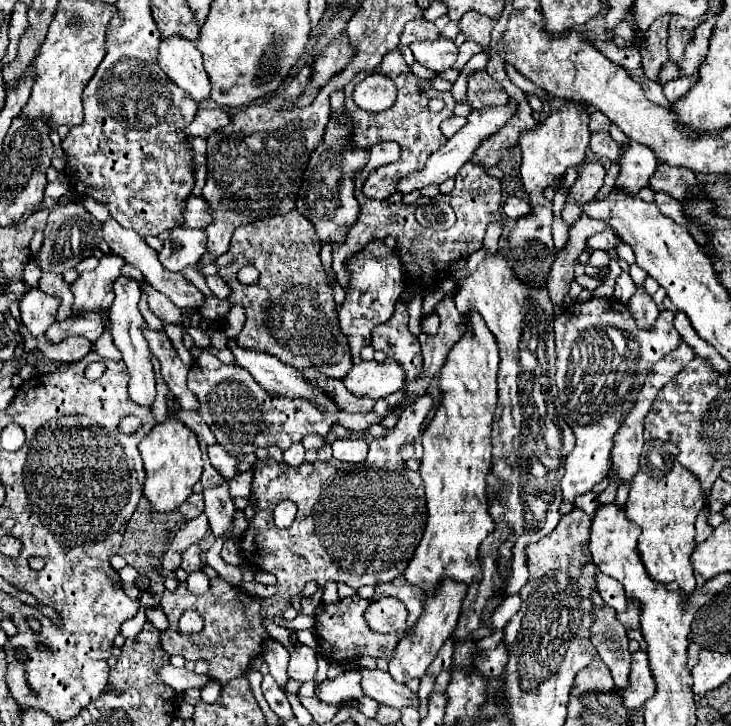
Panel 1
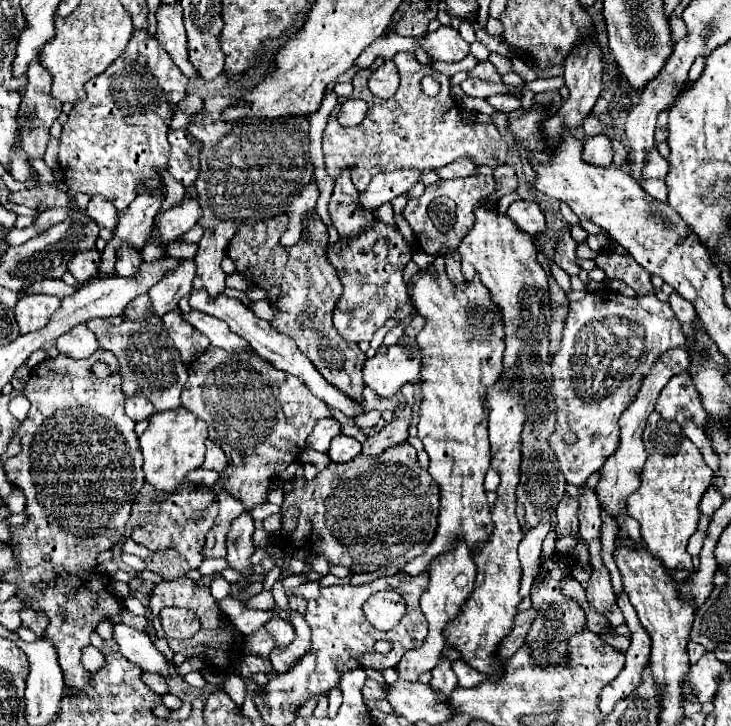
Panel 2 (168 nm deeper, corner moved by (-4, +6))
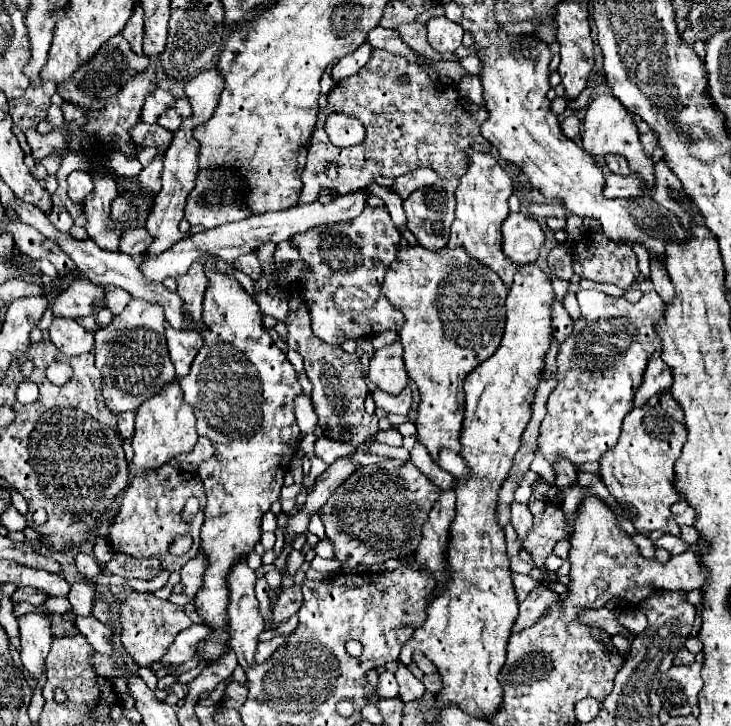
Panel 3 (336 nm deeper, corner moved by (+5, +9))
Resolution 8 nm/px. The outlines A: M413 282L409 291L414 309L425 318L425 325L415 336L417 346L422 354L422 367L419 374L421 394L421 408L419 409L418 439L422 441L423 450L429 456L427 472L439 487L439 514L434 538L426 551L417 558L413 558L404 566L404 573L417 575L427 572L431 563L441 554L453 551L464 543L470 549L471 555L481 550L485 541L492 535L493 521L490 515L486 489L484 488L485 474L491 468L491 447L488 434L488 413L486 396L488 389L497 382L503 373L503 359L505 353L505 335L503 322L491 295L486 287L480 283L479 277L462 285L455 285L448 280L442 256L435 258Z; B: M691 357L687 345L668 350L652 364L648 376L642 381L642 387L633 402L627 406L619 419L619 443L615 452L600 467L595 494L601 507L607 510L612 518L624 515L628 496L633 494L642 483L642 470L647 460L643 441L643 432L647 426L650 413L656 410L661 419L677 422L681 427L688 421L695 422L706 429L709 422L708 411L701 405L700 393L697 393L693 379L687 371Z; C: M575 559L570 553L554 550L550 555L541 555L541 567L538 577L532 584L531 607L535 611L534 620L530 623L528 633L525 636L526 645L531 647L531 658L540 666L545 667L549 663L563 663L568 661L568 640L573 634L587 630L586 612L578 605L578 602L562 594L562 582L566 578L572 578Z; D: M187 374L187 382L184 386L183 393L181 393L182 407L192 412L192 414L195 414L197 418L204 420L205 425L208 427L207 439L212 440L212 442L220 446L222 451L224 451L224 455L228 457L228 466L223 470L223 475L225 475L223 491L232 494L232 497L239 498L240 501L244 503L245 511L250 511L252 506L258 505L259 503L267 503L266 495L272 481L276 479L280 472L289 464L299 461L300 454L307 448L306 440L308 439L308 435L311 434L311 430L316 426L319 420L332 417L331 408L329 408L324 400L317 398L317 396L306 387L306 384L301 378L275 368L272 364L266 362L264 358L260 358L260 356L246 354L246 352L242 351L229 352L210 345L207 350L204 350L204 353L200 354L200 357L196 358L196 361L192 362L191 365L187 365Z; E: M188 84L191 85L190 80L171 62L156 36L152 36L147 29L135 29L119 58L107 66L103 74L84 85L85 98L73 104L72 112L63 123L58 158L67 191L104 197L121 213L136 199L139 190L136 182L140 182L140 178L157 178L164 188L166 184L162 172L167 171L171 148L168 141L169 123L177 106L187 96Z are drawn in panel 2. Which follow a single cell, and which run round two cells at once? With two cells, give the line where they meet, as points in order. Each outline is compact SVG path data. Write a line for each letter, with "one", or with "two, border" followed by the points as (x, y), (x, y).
A: one
B: two, border (686, 370), (684, 369), (675, 374), (661, 388), (654, 405), (655, 409)
C: one
D: one
E: one

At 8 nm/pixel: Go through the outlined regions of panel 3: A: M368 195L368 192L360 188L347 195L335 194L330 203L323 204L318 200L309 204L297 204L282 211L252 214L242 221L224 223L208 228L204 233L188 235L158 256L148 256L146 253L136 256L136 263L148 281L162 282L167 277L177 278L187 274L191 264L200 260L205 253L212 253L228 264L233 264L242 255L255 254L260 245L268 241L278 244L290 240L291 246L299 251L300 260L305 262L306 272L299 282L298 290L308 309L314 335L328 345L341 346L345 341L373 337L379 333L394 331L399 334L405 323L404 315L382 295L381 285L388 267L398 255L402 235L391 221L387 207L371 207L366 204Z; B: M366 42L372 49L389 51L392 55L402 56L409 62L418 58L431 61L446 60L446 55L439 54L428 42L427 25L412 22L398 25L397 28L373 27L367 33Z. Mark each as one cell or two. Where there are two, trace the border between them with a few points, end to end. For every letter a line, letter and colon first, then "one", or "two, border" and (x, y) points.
A: two, border (366, 204), (361, 213), (352, 218), (343, 222), (323, 222), (295, 233), (290, 239)
B: two, border (396, 28), (395, 30), (401, 39), (423, 57)

